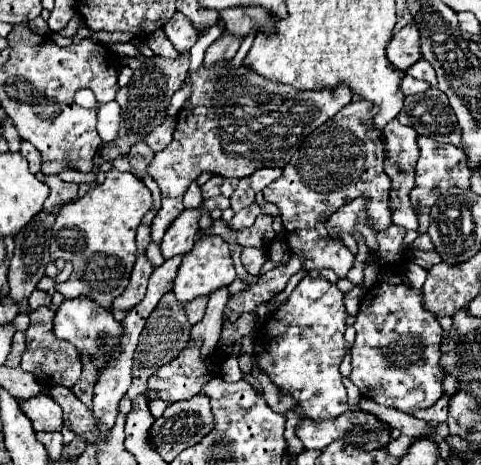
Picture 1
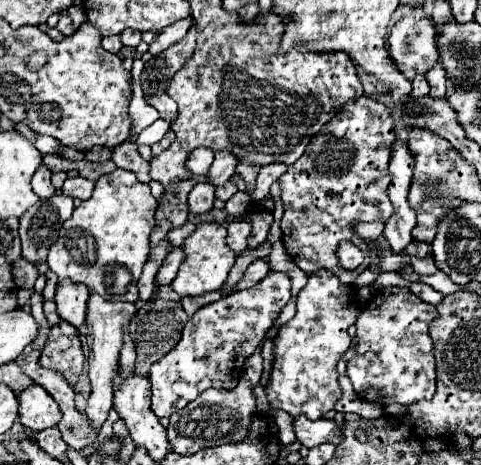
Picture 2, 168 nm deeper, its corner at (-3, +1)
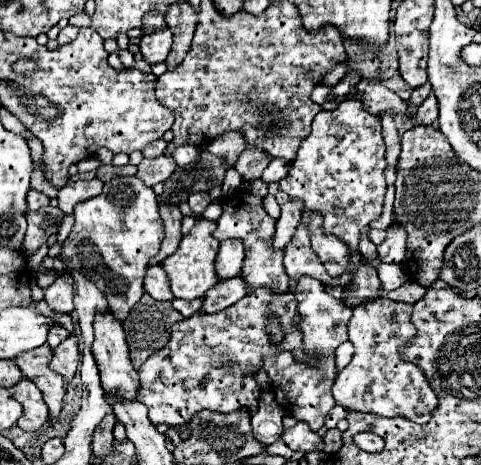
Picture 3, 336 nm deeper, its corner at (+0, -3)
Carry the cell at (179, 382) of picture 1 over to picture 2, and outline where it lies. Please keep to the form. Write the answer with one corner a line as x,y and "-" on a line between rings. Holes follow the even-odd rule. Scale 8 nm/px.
269,272
259,284
247,290
233,292
195,312
181,332
175,350
149,370
151,380
151,410
157,418
169,418
185,408
207,388
233,390
239,382
243,364
257,346
265,340
267,330
275,324
281,308
291,298
291,280
283,272

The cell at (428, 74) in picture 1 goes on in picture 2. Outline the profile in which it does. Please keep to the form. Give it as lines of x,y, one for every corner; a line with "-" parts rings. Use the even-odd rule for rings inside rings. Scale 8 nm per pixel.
437,64
433,70
429,70
429,72
425,74
425,78
427,78
429,86
431,86
429,96
443,98
443,96
447,94
447,88
445,88
445,84
447,84
447,74
445,74
445,68
443,68
441,64

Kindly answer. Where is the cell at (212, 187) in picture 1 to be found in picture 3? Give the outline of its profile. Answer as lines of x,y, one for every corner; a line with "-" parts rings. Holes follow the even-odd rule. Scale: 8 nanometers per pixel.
228,132
228,136
220,136
220,140
212,140
212,144
206,146
206,150
208,150
210,154
214,154
214,156
218,156
218,158
224,160
226,170
234,168
240,152
242,152
244,148
246,148
244,140
240,140
240,136
236,136
234,132
232,132
232,134

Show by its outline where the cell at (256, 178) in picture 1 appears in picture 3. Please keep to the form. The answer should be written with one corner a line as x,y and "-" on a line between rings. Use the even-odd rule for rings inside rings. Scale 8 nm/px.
274,158
274,160
268,164
268,168
264,170
264,174
262,174
262,180
264,180
266,184
282,180
282,176
286,176
286,172
288,172
288,166
290,166
290,162
286,162
286,160
280,160
280,158

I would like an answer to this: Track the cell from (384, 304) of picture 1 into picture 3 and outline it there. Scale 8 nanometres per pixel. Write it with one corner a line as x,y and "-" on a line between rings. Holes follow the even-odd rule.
378,298
366,306
356,306
352,322
348,324
348,338
354,344
352,362
338,374
332,394
336,404
350,410
372,412
380,416
406,416
414,422
426,422
438,404
434,390
422,368
404,360
400,348
416,338
416,326
410,320
412,304

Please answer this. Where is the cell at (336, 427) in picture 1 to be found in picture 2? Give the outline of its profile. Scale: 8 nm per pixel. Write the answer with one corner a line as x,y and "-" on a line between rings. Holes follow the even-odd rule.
307,416
295,418
295,436
305,448
315,448
325,442
339,444
343,440
341,426
337,426
333,420
321,418
321,420
313,422

